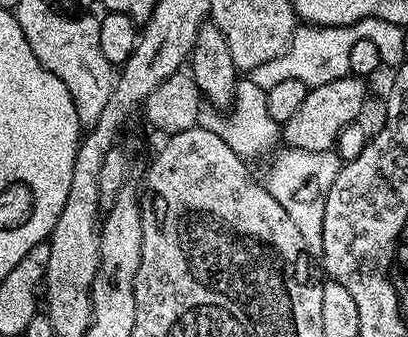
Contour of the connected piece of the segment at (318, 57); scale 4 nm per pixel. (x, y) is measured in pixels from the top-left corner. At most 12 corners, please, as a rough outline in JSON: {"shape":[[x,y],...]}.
{"shape":[[294,27],[285,52],[252,68],[268,91],[280,80],[308,88],[351,77],[363,28]]}

